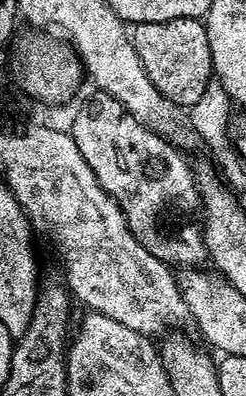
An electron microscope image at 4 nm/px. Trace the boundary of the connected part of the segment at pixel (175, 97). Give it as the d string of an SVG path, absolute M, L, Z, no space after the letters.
M201 18L135 23L132 42L140 57L140 65L144 65L144 73L148 73L148 81L160 89L165 99L183 109L200 101L214 74L212 49L208 45L206 25Z

